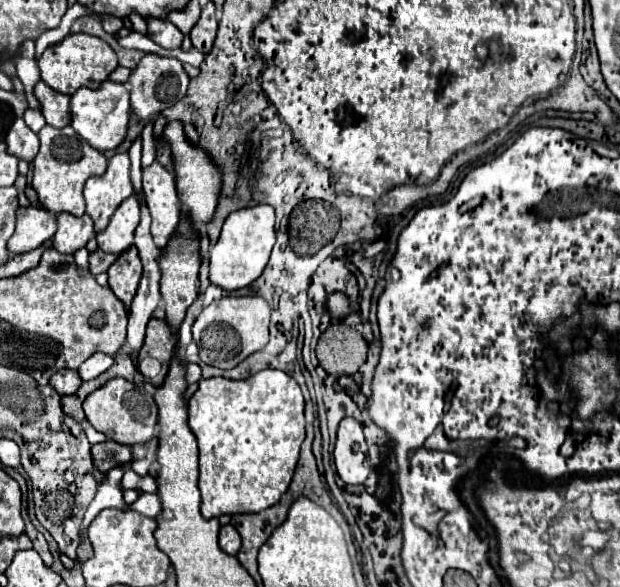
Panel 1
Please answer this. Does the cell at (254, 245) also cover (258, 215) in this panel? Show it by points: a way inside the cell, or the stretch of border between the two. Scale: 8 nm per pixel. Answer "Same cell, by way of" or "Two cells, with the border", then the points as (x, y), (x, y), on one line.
Same cell, by way of (256, 229)

